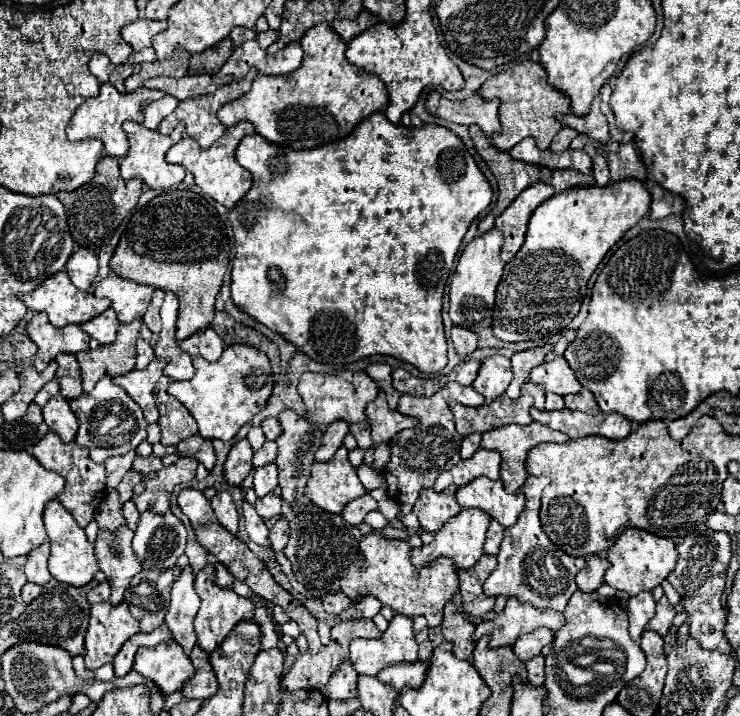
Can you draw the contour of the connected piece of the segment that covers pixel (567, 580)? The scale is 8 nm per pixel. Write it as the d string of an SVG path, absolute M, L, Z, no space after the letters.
M529 475L527 481L519 487L519 491L525 495L525 509L521 511L517 523L513 527L505 529L501 551L497 555L499 565L487 577L483 591L485 591L485 595L517 597L521 603L533 603L535 607L541 607L541 609L563 611L567 601L571 599L571 595L577 589L575 575L579 569L585 567L587 557L567 555L557 545L553 545L551 539L545 535L541 521L539 521L539 499L541 499L541 491L545 489L547 483L549 483L549 477Z

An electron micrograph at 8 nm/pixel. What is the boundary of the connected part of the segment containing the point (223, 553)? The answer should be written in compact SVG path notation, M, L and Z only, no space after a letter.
M183 489L183 491L179 493L179 497L177 497L177 503L179 503L181 511L189 517L189 521L191 521L195 533L197 533L197 541L199 541L211 555L215 555L215 559L217 559L219 563L223 563L223 565L229 569L229 573L231 573L233 577L237 577L239 581L245 581L257 595L261 595L261 597L265 597L267 601L271 601L271 603L283 607L283 611L301 627L303 635L307 637L307 641L309 641L309 651L317 653L317 651L321 649L321 641L319 641L319 635L317 635L317 619L315 619L289 591L285 591L285 589L273 579L273 575L269 573L269 569L265 567L265 563L263 563L261 559L257 559L257 557L253 555L253 551L251 551L237 535L229 533L225 527L221 527L221 523L219 523L217 519L213 519L215 513L213 513L213 509L211 509L211 503L205 499L205 495L203 495L201 491L197 491L197 489Z

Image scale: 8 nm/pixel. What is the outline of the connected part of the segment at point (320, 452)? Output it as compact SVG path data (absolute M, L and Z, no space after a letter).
M343 419L333 421L333 423L325 429L325 433L323 433L323 437L321 437L321 447L317 449L315 461L329 461L329 459L335 455L335 451L341 447L343 437L345 437L347 433L349 433L349 423L347 423L347 421L343 421Z

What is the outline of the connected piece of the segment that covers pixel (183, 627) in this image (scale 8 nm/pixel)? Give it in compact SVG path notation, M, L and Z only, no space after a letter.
M187 565L179 579L173 583L171 589L171 603L167 609L165 623L171 629L175 641L183 647L183 651L189 655L195 647L195 631L193 631L193 619L199 611L199 595L195 591L195 573Z

